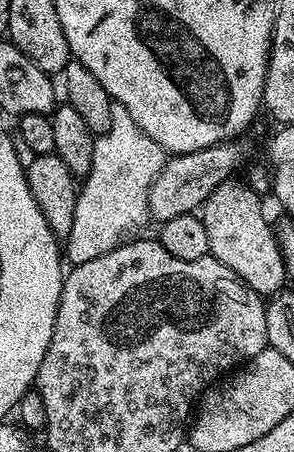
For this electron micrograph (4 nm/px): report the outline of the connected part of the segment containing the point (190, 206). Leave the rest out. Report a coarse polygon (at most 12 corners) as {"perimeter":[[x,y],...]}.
{"perimeter":[[242,141],[170,155],[149,188],[162,224],[196,213],[243,158]]}

